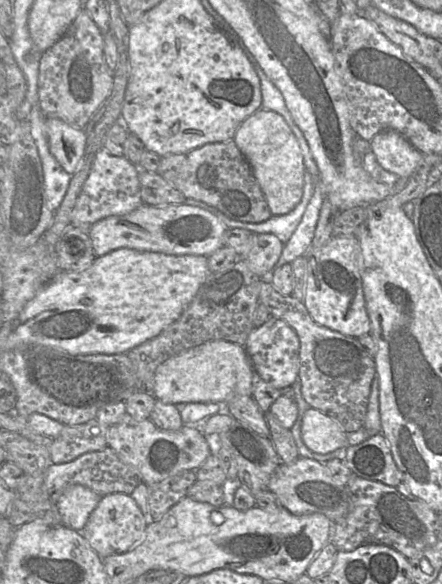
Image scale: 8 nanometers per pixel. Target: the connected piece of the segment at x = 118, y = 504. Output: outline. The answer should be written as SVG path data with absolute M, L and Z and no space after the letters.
M111 493L100 498L97 506L81 530L91 548L102 558L121 554L132 549L143 540L148 525L148 520L141 509L126 493Z

